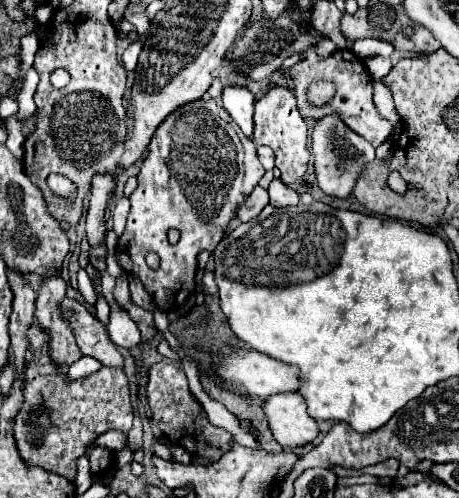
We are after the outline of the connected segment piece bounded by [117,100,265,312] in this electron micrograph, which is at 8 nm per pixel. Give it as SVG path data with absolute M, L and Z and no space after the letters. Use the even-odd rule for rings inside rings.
M193 100L189 104L183 104L157 126L157 132L149 142L147 156L137 176L139 186L129 196L131 212L127 218L127 228L117 244L119 254L123 252L127 258L117 260L125 272L141 278L143 286L161 310L175 310L191 296L191 292L195 290L193 278L197 270L197 254L201 250L211 252L219 244L229 220L233 218L233 212L237 210L239 200L245 200L249 196L264 173L257 157L257 146L251 138L243 136L231 116L215 100ZM169 228L177 228L181 232L181 240L175 246L171 246L167 240ZM149 252L155 252L161 258L161 266L157 270L151 270L145 262L145 256Z

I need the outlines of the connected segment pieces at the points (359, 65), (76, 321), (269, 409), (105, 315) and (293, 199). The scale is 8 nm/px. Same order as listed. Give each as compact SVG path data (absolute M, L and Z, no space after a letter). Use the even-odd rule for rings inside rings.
M335 50L327 58L305 56L295 66L291 66L289 74L291 74L293 82L295 82L295 96L297 96L299 112L305 118L321 118L321 116L331 114L331 112L337 110L337 112L341 112L343 122L349 128L353 128L359 136L367 138L375 148L379 144L383 144L387 140L387 136L391 134L391 124L375 110L375 104L373 104L373 80L369 76L369 72L365 72L365 64L361 62L361 58L355 52L351 52L351 50ZM315 80L333 82L335 88L337 88L333 100L327 106L317 108L317 106L311 106L307 101L307 88Z
M61 308L63 320L71 328L79 350L85 356L93 356L103 366L123 366L123 356L113 346L113 342L107 336L105 326L95 318L91 312L69 312L67 308Z
M281 392L269 396L263 404L265 418L273 432L273 438L283 448L297 448L311 444L319 434L319 426L307 414L305 402L297 392Z
M97 292L97 302L95 302L95 310L97 310L97 318L107 324L109 322L109 304L105 302L105 298Z
M275 178L269 184L269 196L273 206L277 208L285 208L285 206L297 206L299 204L299 194L295 190L291 190L287 184L283 184L279 178Z

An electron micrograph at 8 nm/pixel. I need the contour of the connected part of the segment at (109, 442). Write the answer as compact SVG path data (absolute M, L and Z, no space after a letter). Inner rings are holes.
M109 430L109 432L97 436L97 438L87 446L87 454L89 454L93 448L97 448L97 446L99 446L99 448L107 448L107 450L117 452L117 450L121 450L121 448L125 446L125 440L127 440L127 434L117 432L117 430Z

